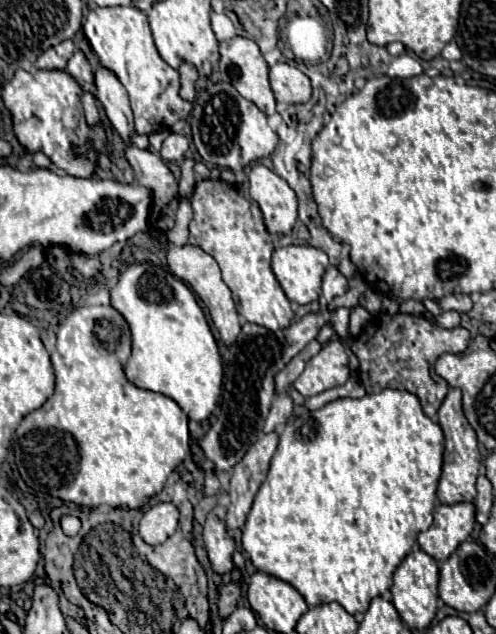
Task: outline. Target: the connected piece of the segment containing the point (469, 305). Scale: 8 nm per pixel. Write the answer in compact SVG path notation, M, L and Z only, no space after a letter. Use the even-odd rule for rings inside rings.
M447 295L439 301L443 311L457 311L457 313L469 313L473 309L473 301L469 295Z

